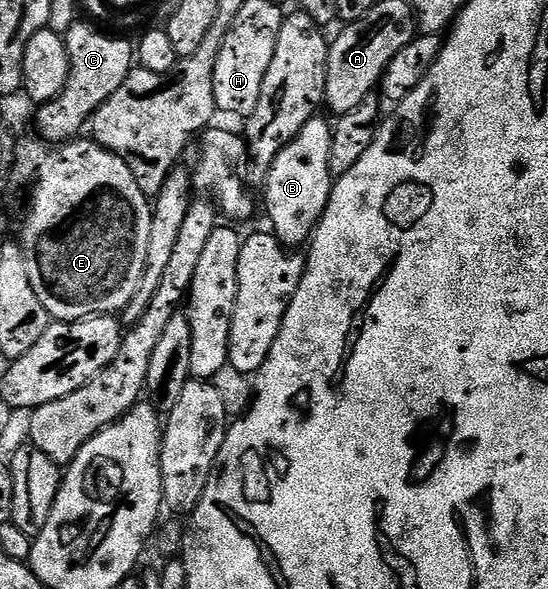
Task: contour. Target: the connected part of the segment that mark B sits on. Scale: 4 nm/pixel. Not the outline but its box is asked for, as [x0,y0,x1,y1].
[262,117,334,249]

